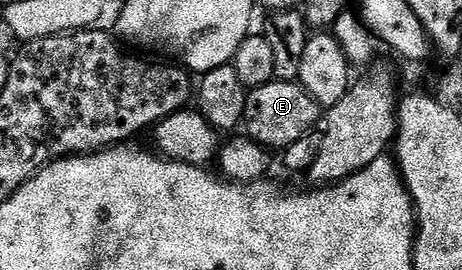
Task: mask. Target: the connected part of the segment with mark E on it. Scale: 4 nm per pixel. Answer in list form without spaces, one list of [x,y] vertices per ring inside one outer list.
[[[273,80],[248,90],[242,126],[247,137],[253,138],[260,146],[267,146],[272,152],[283,152],[290,144],[294,144],[294,140],[302,140],[302,136],[313,133],[321,118],[322,108],[304,91],[299,81]]]

